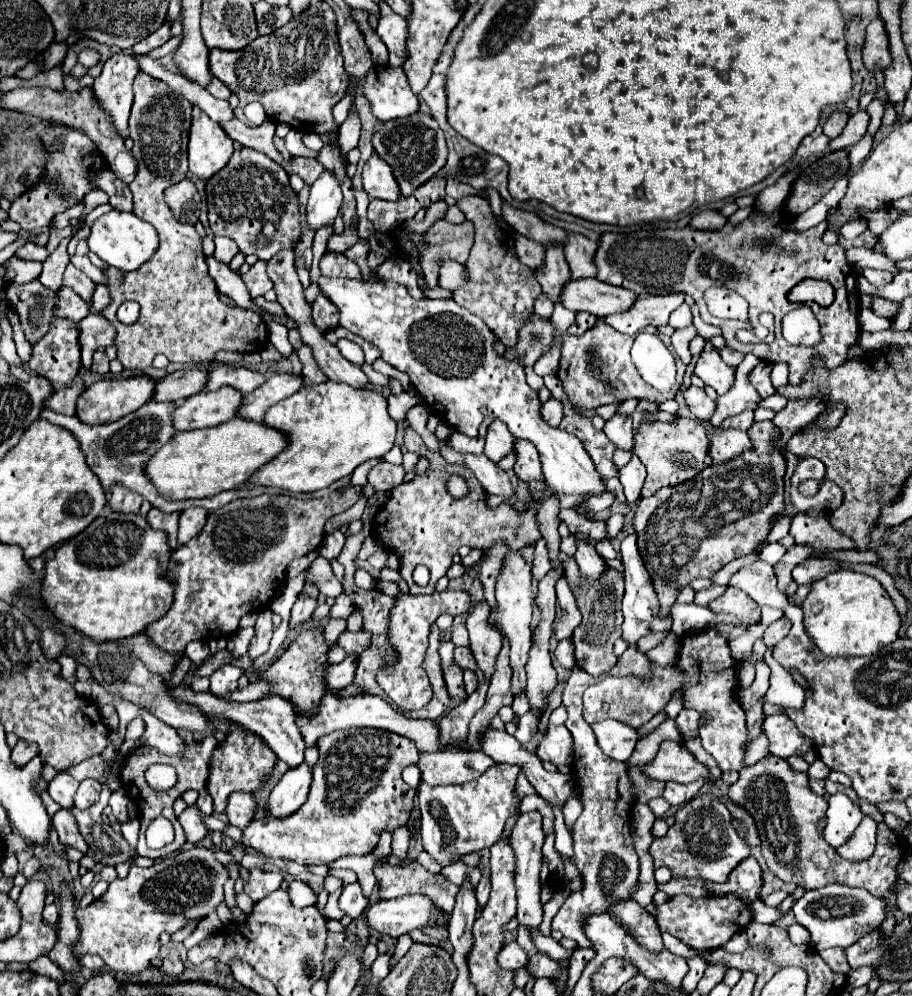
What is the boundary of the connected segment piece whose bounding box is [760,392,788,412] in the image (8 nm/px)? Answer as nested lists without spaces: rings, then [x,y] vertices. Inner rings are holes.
[[[776,392],[774,396],[770,396],[770,398],[764,398],[764,400],[760,402],[760,408],[772,408],[774,412],[778,412],[778,410],[782,410],[782,408],[786,406],[786,402],[788,402],[788,400]]]

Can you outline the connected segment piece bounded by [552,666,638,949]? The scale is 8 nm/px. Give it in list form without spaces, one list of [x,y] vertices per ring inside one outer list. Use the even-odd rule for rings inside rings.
[[[572,668],[572,676],[562,692],[562,704],[566,706],[568,720],[566,728],[574,738],[574,770],[572,776],[582,788],[582,816],[570,828],[574,856],[570,858],[584,878],[582,892],[570,894],[566,906],[560,908],[558,916],[552,920],[554,930],[560,930],[566,938],[578,942],[580,948],[593,948],[590,940],[582,934],[582,916],[586,912],[606,912],[614,900],[630,900],[628,888],[638,882],[638,856],[630,836],[630,780],[624,762],[616,762],[602,754],[592,728],[582,720],[582,692],[588,684],[596,684],[600,678],[586,676],[586,672]]]

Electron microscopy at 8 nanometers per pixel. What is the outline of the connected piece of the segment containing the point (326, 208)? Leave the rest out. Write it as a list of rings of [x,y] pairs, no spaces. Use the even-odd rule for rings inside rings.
[[[326,170],[312,186],[310,198],[306,204],[306,230],[320,230],[324,226],[332,226],[342,204],[340,184],[334,182],[334,176]]]

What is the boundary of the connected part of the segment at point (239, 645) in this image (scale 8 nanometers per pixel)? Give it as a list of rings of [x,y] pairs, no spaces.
[[[244,628],[244,630],[238,630],[234,636],[230,636],[228,638],[228,646],[226,646],[226,650],[230,652],[230,656],[232,658],[244,656],[246,650],[248,650],[248,644],[252,640],[252,636],[254,636],[254,628]]]

